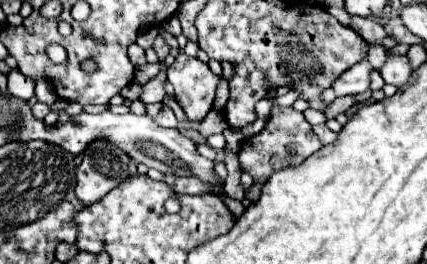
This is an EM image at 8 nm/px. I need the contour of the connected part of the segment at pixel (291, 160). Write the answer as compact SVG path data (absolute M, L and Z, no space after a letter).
M272 108L272 118L270 118L268 126L260 134L248 138L238 152L240 168L254 178L254 184L246 190L246 198L250 202L256 202L260 198L262 186L268 182L268 178L274 170L302 164L320 146L322 144L320 144L320 140L316 140L312 126L304 120L304 116L300 112L296 112L292 108Z

